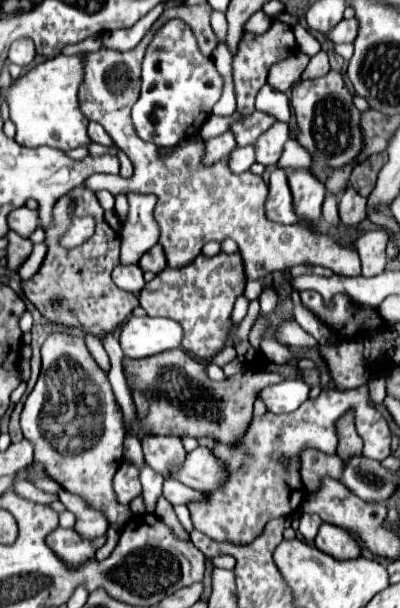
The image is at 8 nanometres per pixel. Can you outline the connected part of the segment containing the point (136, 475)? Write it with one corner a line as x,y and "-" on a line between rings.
122,463
114,475
113,489
120,504
129,504
142,493
140,471
130,463

